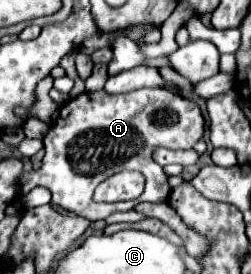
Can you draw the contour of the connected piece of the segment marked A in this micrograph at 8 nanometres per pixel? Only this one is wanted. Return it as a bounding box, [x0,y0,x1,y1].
[21,87,205,221]

